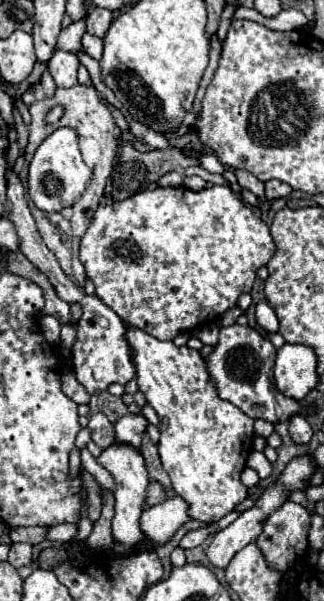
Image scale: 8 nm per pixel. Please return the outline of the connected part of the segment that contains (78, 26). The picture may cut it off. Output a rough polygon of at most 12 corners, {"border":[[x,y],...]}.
{"border":[[85,18],[61,30],[55,50],[83,52]]}

